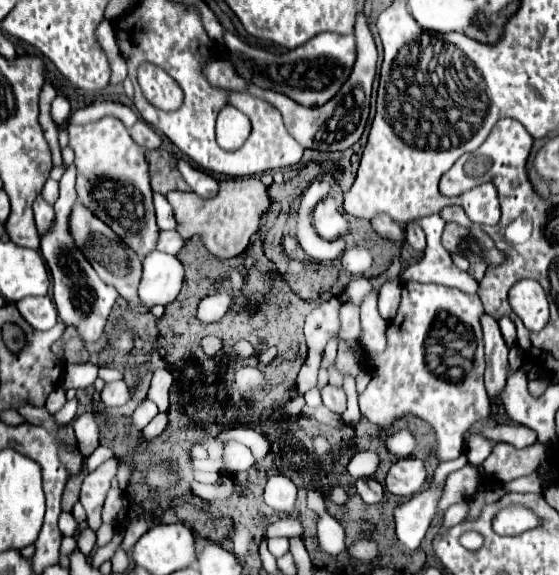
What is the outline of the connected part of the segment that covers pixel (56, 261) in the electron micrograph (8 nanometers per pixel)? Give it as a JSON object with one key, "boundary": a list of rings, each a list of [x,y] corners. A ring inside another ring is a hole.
{"boundary":[[[70,164],[70,166],[66,166],[64,176],[60,178],[60,198],[54,204],[56,224],[52,226],[50,232],[46,232],[42,236],[40,254],[46,260],[46,264],[50,268],[50,274],[52,274],[52,298],[54,298],[54,304],[58,308],[60,320],[66,322],[68,326],[76,326],[80,336],[86,342],[96,342],[104,332],[106,318],[108,318],[114,302],[118,300],[118,292],[98,278],[98,274],[94,272],[90,262],[74,246],[74,240],[68,232],[68,216],[70,216],[72,206],[76,204],[74,184],[76,184],[76,166]]]}

